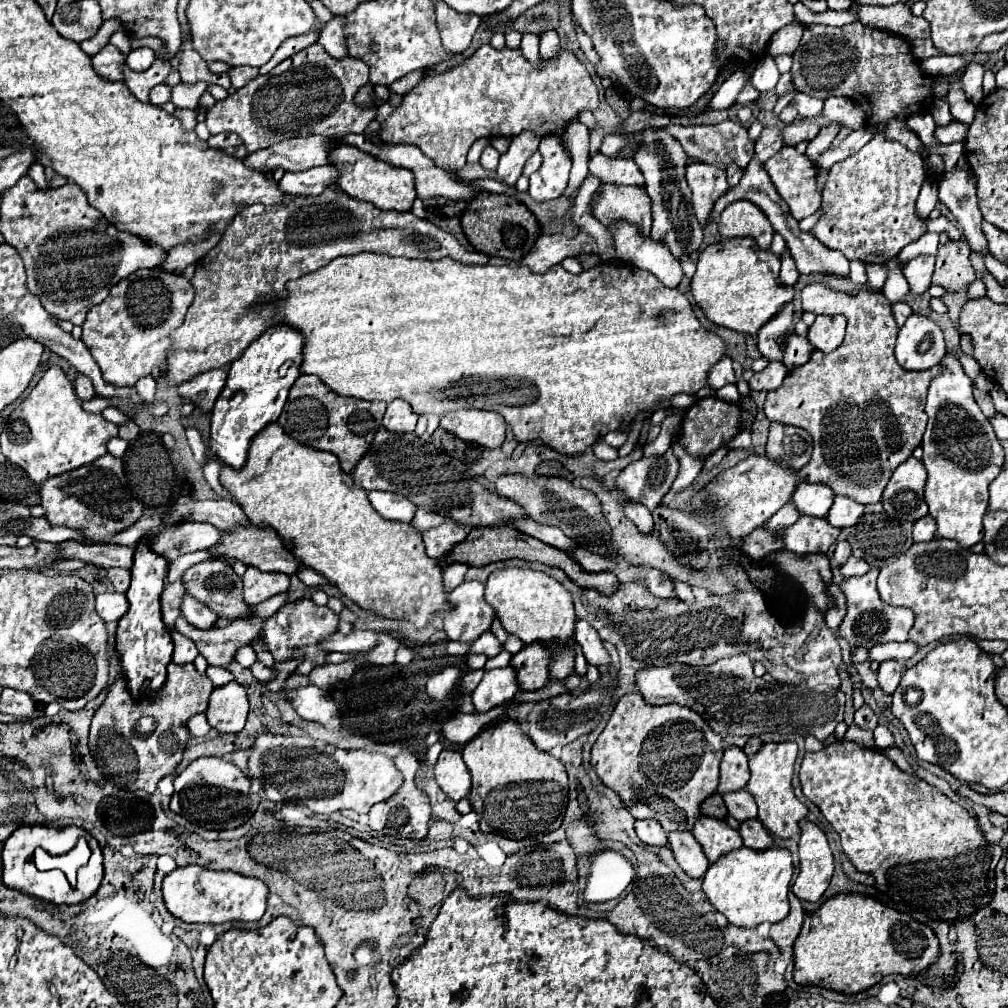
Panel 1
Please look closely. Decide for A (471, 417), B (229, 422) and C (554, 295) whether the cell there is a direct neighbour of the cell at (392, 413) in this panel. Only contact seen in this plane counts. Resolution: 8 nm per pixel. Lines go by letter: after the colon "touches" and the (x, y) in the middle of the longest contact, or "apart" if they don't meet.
A: apart
B: apart
C: touches (406, 402)

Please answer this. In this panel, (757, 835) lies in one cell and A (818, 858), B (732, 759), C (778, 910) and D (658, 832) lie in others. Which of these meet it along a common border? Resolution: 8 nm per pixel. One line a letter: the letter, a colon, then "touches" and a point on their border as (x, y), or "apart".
A: apart
B: apart
C: touches (757, 850)
D: apart

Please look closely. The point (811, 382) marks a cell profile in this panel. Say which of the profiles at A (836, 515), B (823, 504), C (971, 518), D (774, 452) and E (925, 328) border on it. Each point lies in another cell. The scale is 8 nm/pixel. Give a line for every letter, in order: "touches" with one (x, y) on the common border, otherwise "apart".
A: touches (851, 498)
B: touches (821, 483)
C: touches (925, 404)
D: touches (778, 422)
E: touches (900, 365)

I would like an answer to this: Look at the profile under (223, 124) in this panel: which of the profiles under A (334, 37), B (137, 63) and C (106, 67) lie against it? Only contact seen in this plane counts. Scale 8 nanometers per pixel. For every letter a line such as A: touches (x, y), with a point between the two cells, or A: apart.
A: touches (330, 54)
B: apart
C: apart

